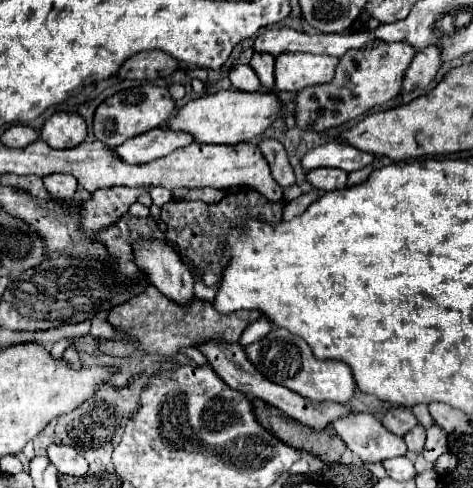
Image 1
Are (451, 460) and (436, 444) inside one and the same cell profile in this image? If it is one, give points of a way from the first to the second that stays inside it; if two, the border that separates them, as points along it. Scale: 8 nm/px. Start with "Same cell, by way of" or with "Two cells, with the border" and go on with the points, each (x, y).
Two cells, with the border (433, 466), (435, 464), (435, 461), (437, 461), (437, 459), (443, 453), (449, 451)

